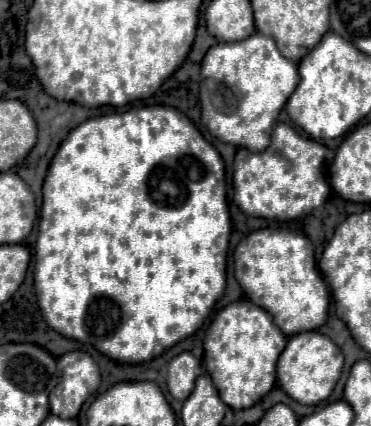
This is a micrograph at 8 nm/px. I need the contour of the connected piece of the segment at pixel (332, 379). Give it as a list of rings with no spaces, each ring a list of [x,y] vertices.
[[[302,332],[288,340],[288,346],[278,358],[276,372],[280,386],[286,390],[288,396],[292,396],[300,404],[314,406],[332,394],[342,374],[342,366],[344,366],[344,354],[328,336],[320,332]]]

